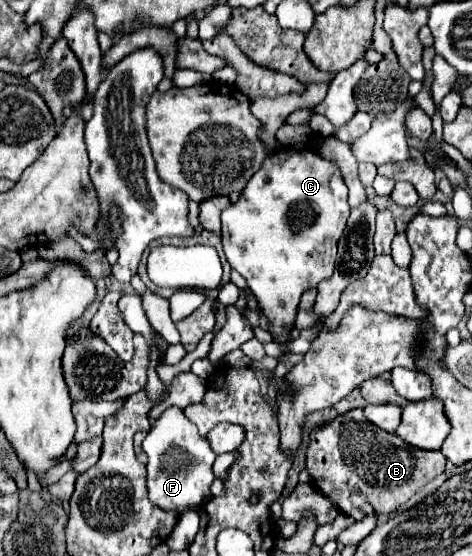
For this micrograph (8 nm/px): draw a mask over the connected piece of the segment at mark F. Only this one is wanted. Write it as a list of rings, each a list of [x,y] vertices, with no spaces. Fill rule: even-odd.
[[[168,407],[148,431],[142,443],[148,455],[148,499],[162,511],[172,511],[184,515],[186,511],[202,509],[204,503],[212,497],[210,485],[214,481],[212,465],[216,453],[212,451],[208,439],[198,435],[198,429],[184,417],[184,411],[178,407]]]

